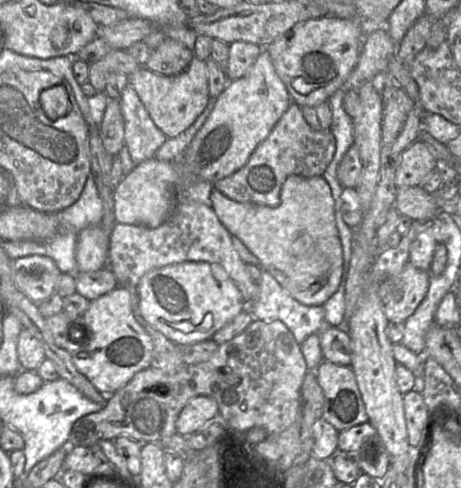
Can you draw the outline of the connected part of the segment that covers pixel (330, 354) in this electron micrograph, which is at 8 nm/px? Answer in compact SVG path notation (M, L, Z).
M325 324L318 336L323 360L350 366L352 349L350 338L344 327Z

